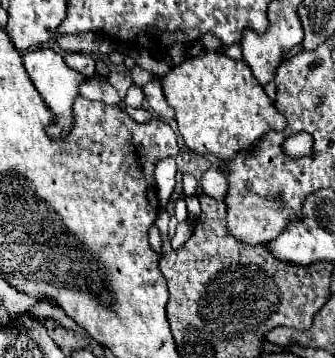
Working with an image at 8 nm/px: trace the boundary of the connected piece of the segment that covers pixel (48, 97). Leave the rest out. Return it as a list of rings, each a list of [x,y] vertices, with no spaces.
[[[38,48],[38,50],[32,50],[32,52],[26,52],[22,56],[24,60],[24,68],[28,70],[36,90],[40,90],[44,102],[52,108],[54,112],[54,124],[46,128],[46,134],[50,134],[50,138],[58,138],[58,136],[66,136],[70,132],[70,126],[72,126],[72,104],[74,104],[74,98],[78,94],[78,84],[86,82],[86,78],[82,74],[78,74],[76,70],[68,68],[64,58],[50,50],[50,48]]]

